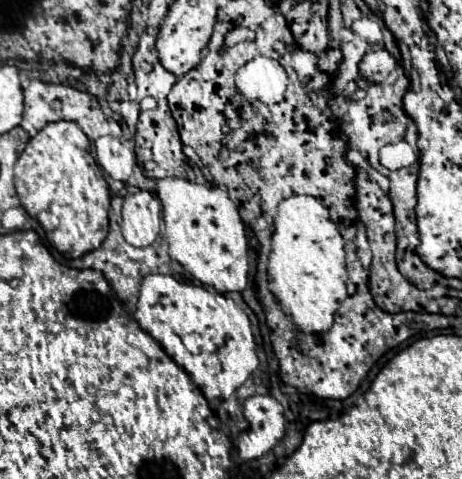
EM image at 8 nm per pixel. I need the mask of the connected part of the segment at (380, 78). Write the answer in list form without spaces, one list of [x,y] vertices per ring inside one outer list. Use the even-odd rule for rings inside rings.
[[[384,48],[368,50],[360,62],[360,72],[368,82],[384,82],[394,68],[396,68],[396,60]]]

